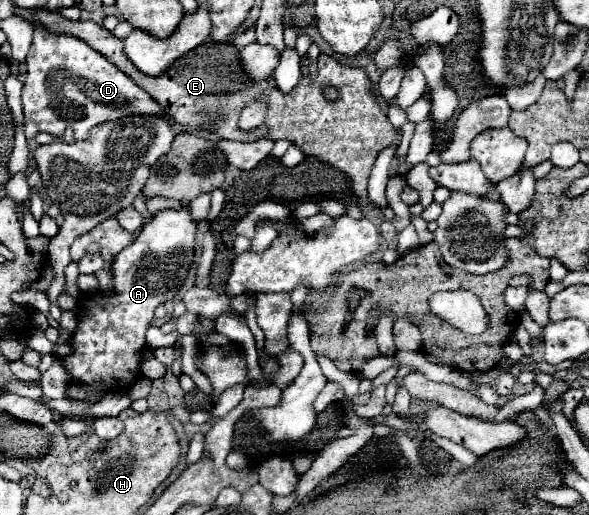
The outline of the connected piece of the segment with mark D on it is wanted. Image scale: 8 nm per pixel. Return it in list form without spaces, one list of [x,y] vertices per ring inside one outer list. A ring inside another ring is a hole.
[[[34,27],[34,41],[30,45],[26,57],[28,73],[22,89],[22,105],[24,105],[24,121],[26,121],[26,139],[32,141],[38,133],[46,131],[52,135],[62,135],[66,127],[74,127],[76,139],[86,139],[90,129],[112,119],[120,119],[126,115],[164,115],[164,109],[144,91],[140,89],[126,73],[116,69],[102,53],[86,45],[86,41],[70,35],[50,33],[46,27]]]

